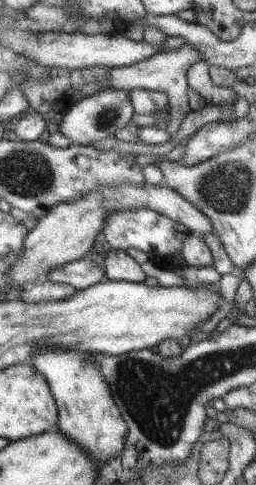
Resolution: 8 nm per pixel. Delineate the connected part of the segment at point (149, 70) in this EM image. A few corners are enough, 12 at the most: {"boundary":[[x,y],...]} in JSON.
{"boundary":[[196,47],[156,53],[112,68],[112,90],[167,93],[172,135],[191,111],[189,67],[204,60]]}

